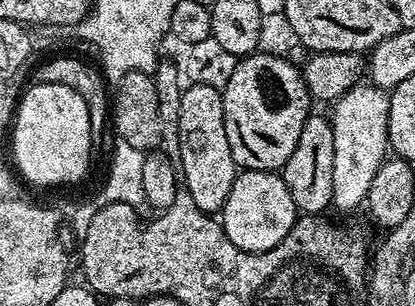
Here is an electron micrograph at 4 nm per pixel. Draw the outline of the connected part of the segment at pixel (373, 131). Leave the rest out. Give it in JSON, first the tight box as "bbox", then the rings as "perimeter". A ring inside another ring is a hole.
{"bbox":[329,82,390,210],"perimeter":[[[360,82],[334,101],[329,119],[333,126],[333,198],[337,210],[353,210],[366,201],[369,183],[386,159],[389,148],[390,95],[369,82]]]}

